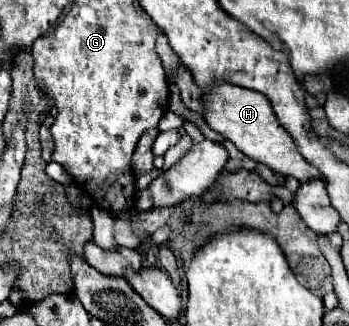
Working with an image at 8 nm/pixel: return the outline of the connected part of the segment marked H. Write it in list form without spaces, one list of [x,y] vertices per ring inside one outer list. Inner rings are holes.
[[[216,82],[210,86],[210,90],[204,94],[204,120],[208,126],[222,134],[226,140],[234,142],[238,150],[242,150],[246,156],[250,156],[256,162],[266,164],[274,172],[280,172],[284,176],[294,176],[300,182],[322,178],[320,170],[308,164],[300,152],[296,152],[296,144],[292,136],[280,126],[276,120],[270,102],[252,90],[228,84],[228,82]]]

